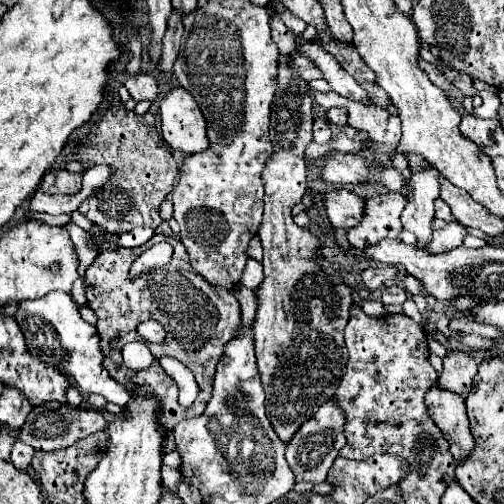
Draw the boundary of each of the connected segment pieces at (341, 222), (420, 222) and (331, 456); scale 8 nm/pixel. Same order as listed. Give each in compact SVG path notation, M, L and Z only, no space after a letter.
M331 190L331 192L323 194L325 212L331 220L333 234L335 234L335 244L341 250L349 248L345 234L363 216L363 202L365 200L361 196L349 192L349 190Z
M425 170L419 174L413 174L409 180L411 192L409 192L409 204L405 206L401 214L403 228L413 232L417 236L417 248L425 250L431 242L431 224L435 220L435 208L433 200L439 198L439 172L437 170Z
M329 400L325 402L317 416L313 416L311 420L307 420L295 434L293 438L287 442L287 450L285 450L285 458L289 462L289 468L295 474L297 482L309 482L309 484L321 484L327 478L329 468L333 466L339 450L345 444L345 436L343 436L343 424L345 418L341 414L341 410Z

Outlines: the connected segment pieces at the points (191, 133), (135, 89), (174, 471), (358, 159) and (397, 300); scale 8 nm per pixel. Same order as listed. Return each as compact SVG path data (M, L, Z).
M181 86L173 88L161 100L159 114L161 114L163 138L173 150L199 152L209 146L205 134L207 122L195 98Z
M137 74L137 76L131 76L127 82L125 82L125 88L129 90L131 98L135 102L143 102L143 100L157 100L157 82L153 76L149 74Z
M163 466L163 486L167 486L173 494L177 494L177 484L179 484L179 480L181 480L179 468Z
M329 152L325 156L327 164L321 170L321 178L325 182L335 184L359 184L367 180L367 162L361 154L343 154L343 152Z
M387 286L381 294L381 302L387 304L403 304L407 300L407 292L401 286Z

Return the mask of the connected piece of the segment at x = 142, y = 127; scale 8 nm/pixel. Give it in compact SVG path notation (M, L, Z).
M111 102L105 116L97 122L97 126L93 126L75 160L115 168L115 178L111 178L103 190L95 190L95 194L79 206L79 212L91 222L111 232L117 230L117 234L129 232L135 226L149 226L155 230L161 224L159 204L173 190L179 168L169 146L159 138L151 112L141 118L135 112L125 110L121 102Z

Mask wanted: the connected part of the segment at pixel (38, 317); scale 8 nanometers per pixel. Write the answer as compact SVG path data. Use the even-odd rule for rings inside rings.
M51 292L47 294L47 298L21 302L15 318L27 340L29 352L35 354L35 358L39 358L45 366L57 368L61 374L71 378L81 394L101 394L107 398L107 402L115 402L119 406L125 406L129 402L131 394L125 392L123 384L111 378L107 374L107 368L103 366L101 338L95 326L87 324L79 316L77 304L71 300L69 294Z

